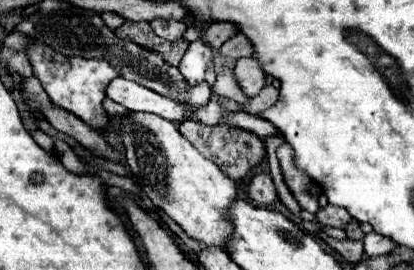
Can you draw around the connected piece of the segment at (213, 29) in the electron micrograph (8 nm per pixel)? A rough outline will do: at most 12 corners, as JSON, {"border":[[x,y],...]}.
{"border":[[211,23],[203,39],[219,49],[237,35],[233,23]]}

